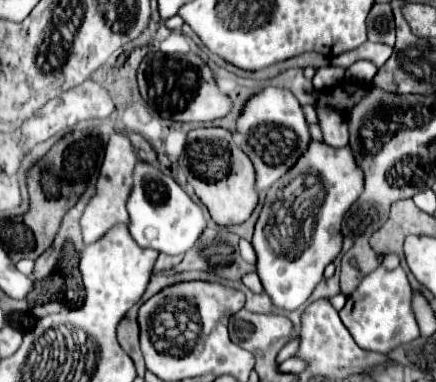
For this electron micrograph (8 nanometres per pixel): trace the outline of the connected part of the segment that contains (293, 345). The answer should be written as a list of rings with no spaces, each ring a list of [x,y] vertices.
[[[297,337],[293,341],[287,343],[279,352],[276,358],[276,363],[280,365],[282,362],[284,362],[284,360],[288,359],[290,356],[293,356],[299,348],[299,343],[300,337]]]

